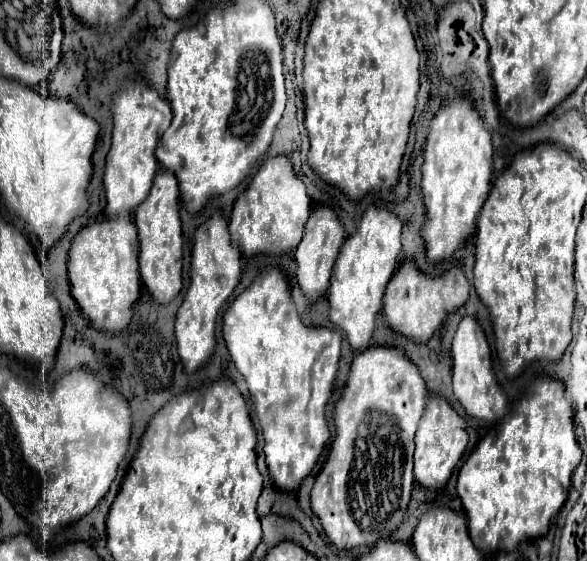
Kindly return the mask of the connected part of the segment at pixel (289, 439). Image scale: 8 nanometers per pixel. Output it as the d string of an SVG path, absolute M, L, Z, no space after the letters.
M282 269L260 273L224 315L224 339L244 375L264 433L268 473L280 491L296 491L330 441L326 405L340 361L340 335L308 327L296 313Z

